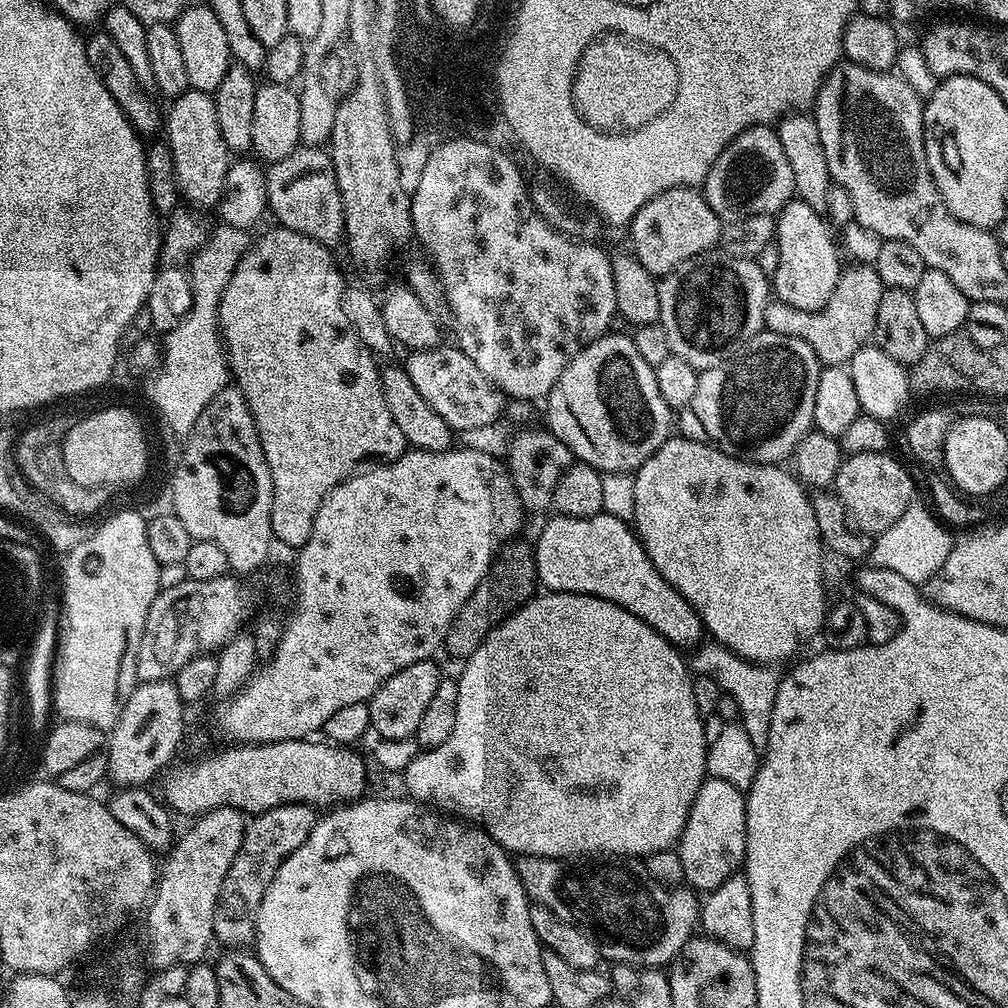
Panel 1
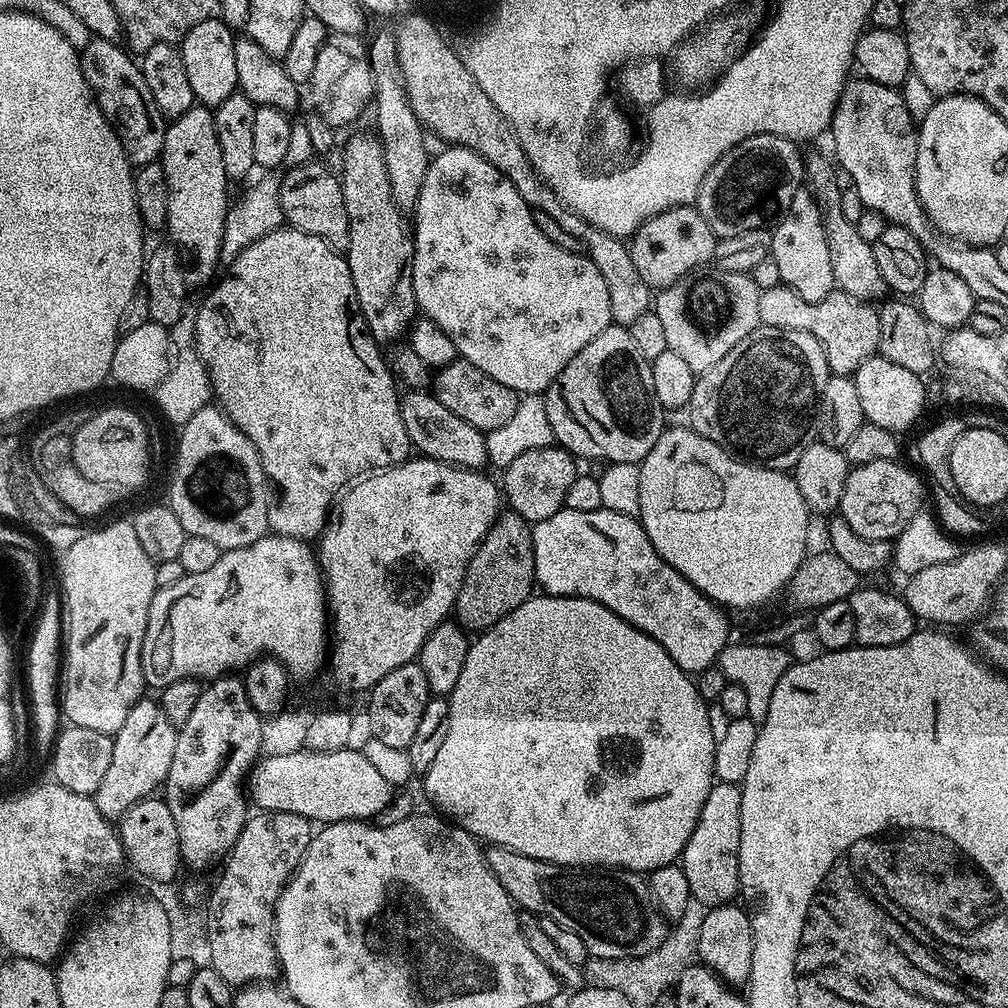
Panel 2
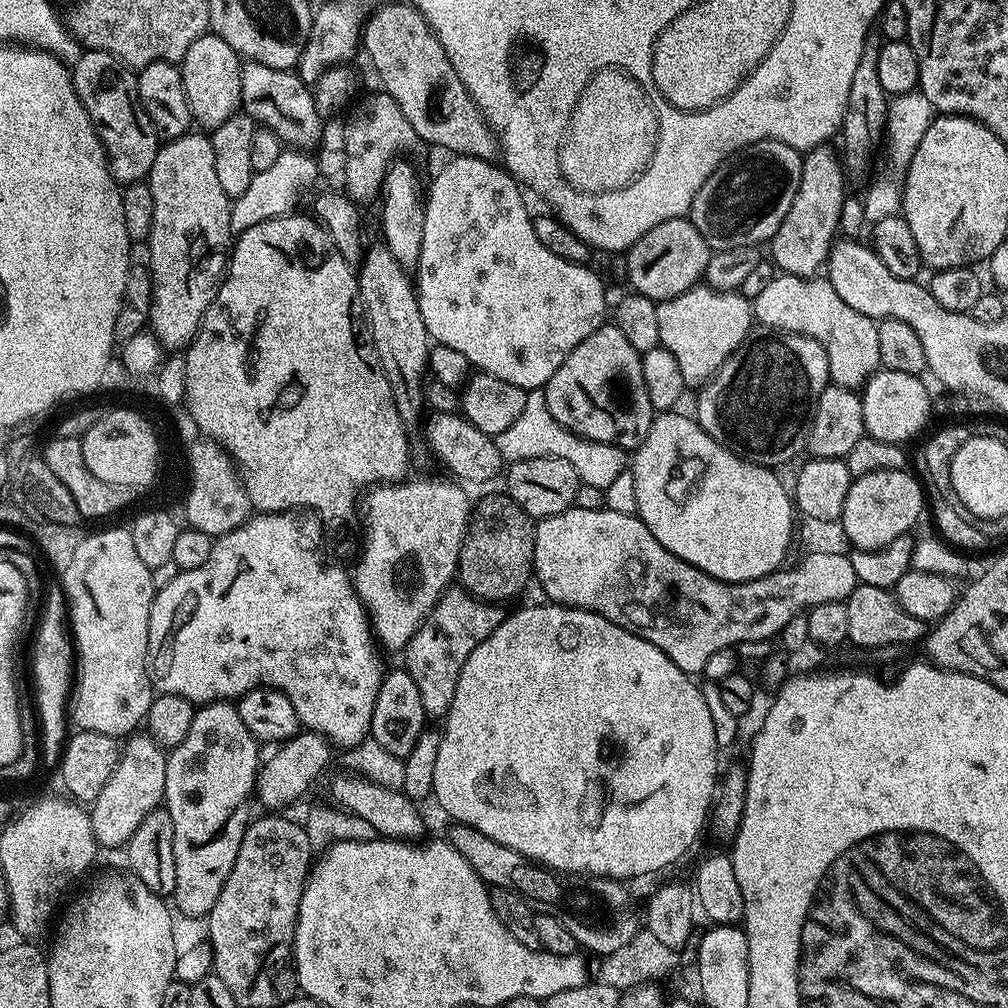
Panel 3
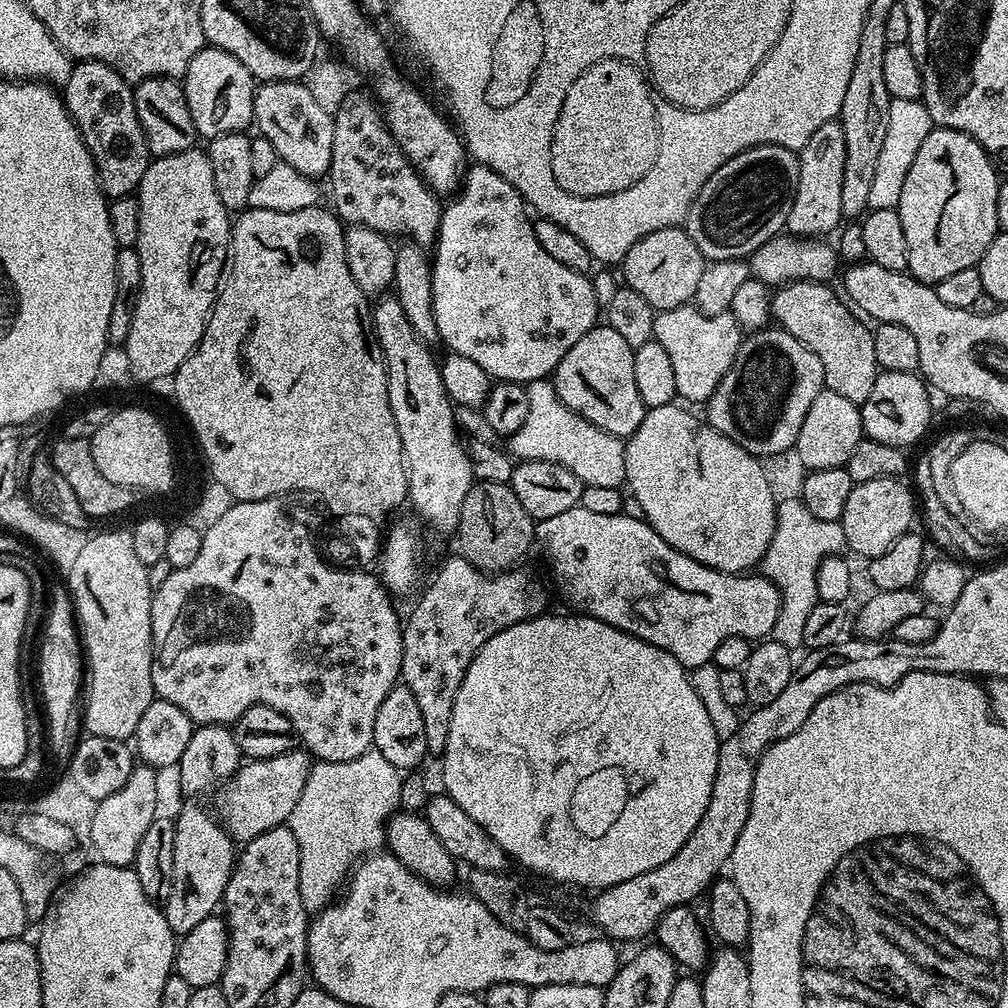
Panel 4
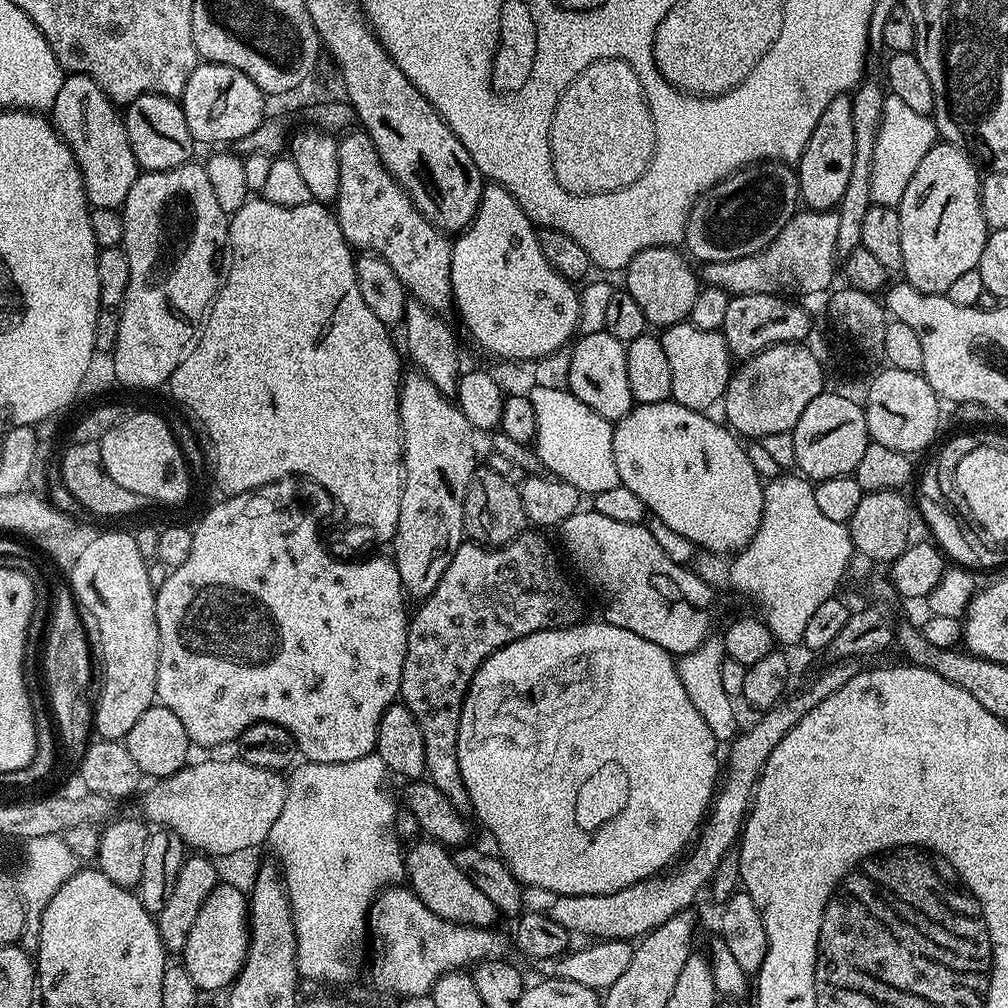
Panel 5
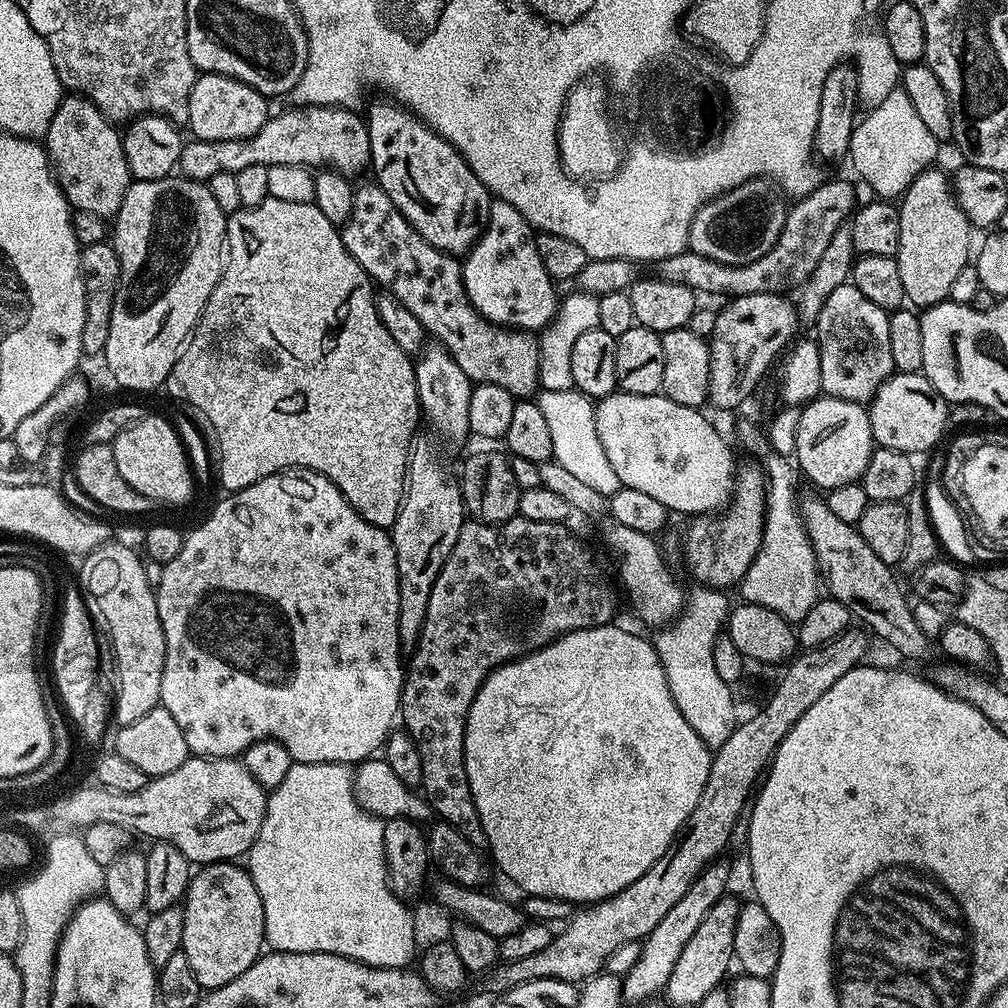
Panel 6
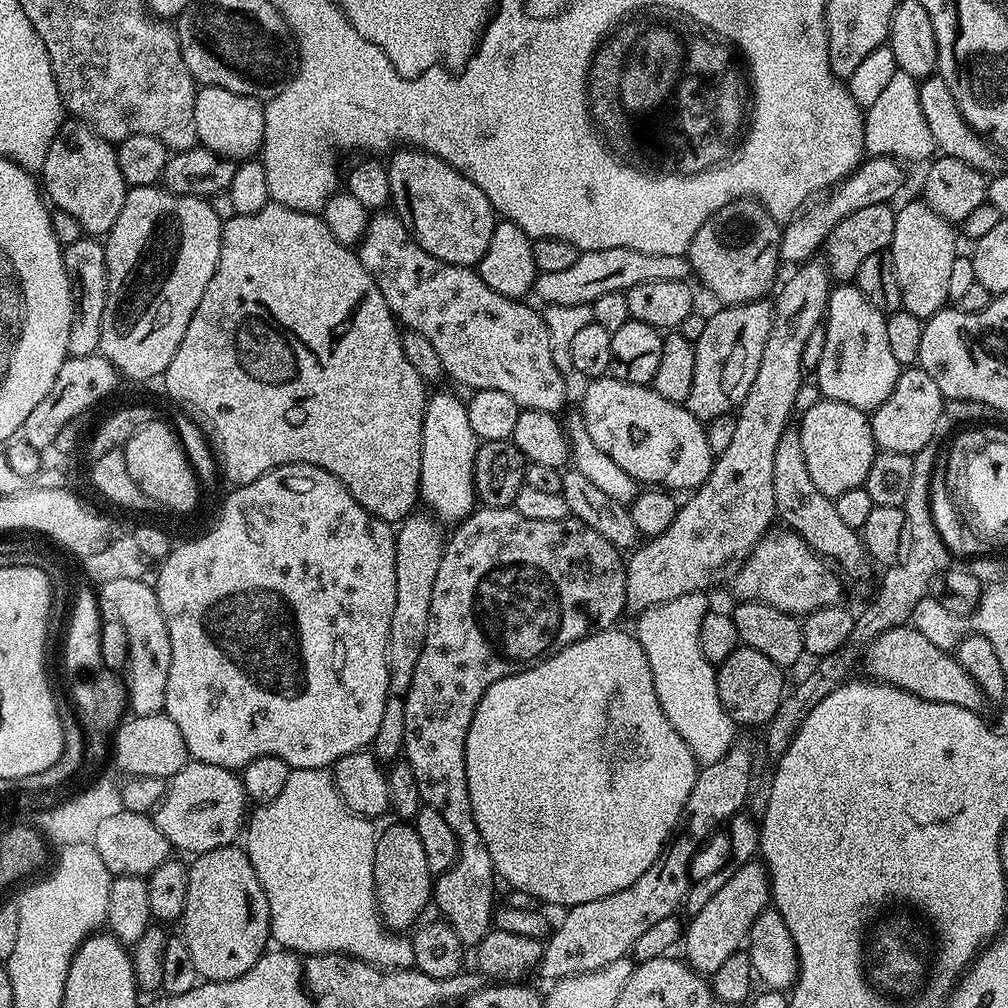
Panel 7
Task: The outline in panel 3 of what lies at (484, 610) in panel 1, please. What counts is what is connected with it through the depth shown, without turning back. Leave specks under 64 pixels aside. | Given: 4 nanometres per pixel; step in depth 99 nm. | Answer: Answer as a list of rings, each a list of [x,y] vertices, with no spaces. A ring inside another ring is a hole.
[[[484,496],[475,501],[468,535],[460,551],[458,584],[468,595],[483,602],[500,602],[516,596],[534,576],[534,542],[536,524],[533,517],[513,502],[511,496]]]

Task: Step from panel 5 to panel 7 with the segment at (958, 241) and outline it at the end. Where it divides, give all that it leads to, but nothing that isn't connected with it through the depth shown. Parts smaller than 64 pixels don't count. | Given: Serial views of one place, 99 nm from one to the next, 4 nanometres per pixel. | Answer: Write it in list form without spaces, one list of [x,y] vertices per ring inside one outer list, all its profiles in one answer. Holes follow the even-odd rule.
[[[916,198],[909,204],[896,208],[894,238],[891,253],[894,274],[898,274],[898,286],[902,290],[903,311],[925,321],[949,303],[948,276],[958,255],[956,232],[951,223],[943,220],[923,199]]]

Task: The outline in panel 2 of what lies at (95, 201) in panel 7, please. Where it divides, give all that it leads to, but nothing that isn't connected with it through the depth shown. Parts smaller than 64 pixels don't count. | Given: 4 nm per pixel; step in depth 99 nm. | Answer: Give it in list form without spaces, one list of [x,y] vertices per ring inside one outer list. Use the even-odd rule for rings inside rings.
[[[94,38],[80,52],[80,65],[86,82],[92,87],[98,106],[112,124],[133,165],[154,164],[164,150],[164,115],[154,103],[154,94],[146,86],[139,63],[115,40]]]

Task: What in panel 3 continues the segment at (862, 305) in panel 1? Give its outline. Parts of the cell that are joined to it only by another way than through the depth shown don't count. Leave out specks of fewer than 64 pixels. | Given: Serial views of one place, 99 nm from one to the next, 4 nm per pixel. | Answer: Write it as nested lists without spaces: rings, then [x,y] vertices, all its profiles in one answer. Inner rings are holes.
[[[776,274],[750,303],[757,325],[764,324],[760,326],[777,332],[800,333],[823,346],[828,358],[829,379],[841,388],[863,387],[881,365],[875,319],[847,306],[826,278]]]

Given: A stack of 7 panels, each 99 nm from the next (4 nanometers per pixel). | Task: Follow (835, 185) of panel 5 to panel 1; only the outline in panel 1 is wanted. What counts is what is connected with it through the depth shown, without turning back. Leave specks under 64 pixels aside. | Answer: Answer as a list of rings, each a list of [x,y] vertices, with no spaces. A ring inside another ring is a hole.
[[[799,198],[789,200],[776,216],[774,243],[778,250],[778,270],[771,277],[770,288],[779,303],[798,310],[817,311],[830,301],[842,273],[842,256],[837,241],[836,244],[832,241],[831,230],[829,221]]]

